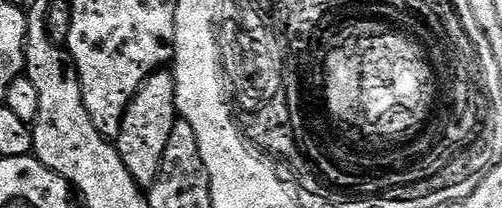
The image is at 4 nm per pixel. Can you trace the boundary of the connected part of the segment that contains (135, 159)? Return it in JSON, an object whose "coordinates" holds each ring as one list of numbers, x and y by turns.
{"coordinates":[[158,71,151,74,131,99,123,115,119,135,115,139,119,159,123,159,123,167,131,171,131,179,135,179,137,185,148,187,155,183,159,175,159,163,163,163,163,150,167,148,171,127,175,127,178,119,176,83,172,72]]}

